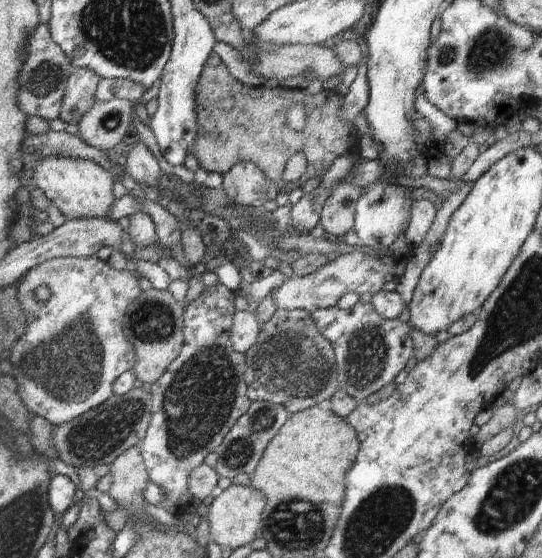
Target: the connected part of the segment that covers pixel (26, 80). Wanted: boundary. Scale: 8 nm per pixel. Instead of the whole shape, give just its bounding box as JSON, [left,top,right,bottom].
[17,22,74,122]

